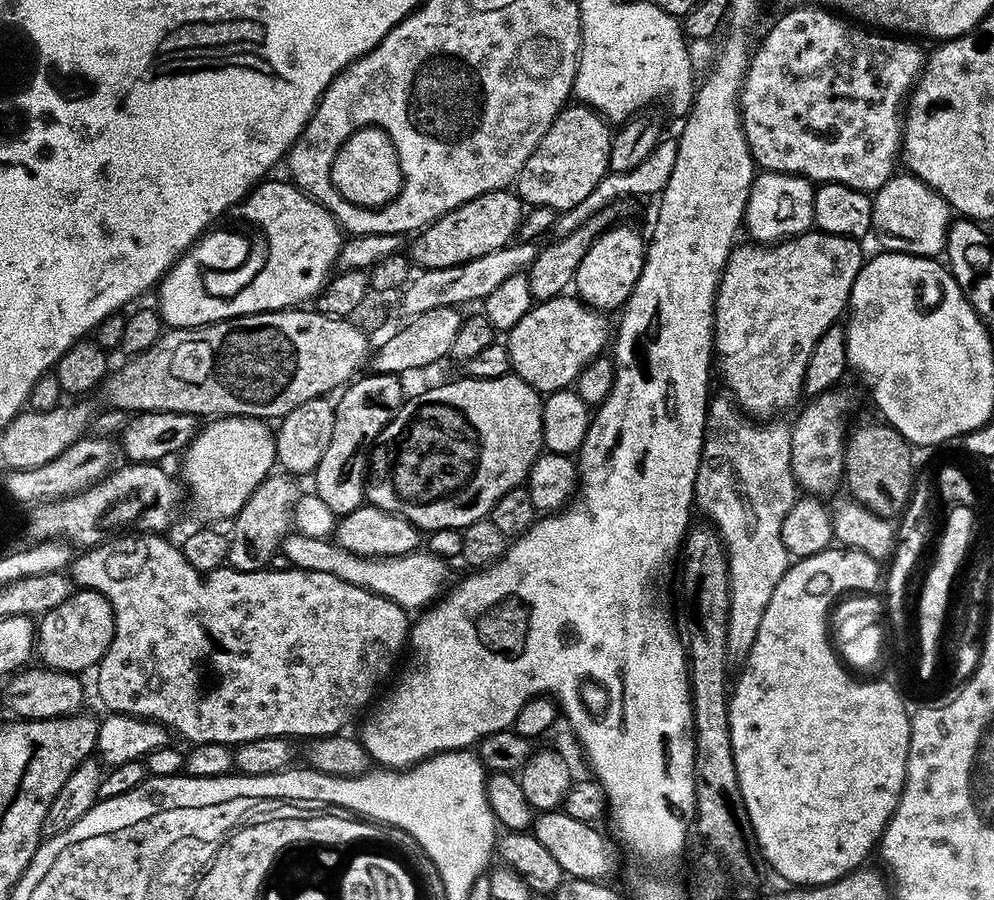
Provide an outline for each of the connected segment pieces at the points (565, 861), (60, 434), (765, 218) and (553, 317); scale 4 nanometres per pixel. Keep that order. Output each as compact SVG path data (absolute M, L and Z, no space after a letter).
M563 810L555 812L542 812L535 817L536 828L534 834L542 846L546 846L547 852L558 862L558 866L564 871L565 877L577 880L607 881L607 876L616 872L620 864L620 854L616 850L618 844L615 839L603 836L589 821L570 818Z
M72 402L69 408L48 408L45 412L21 411L2 430L4 460L9 469L40 467L56 459L76 440L85 435L94 415L84 402Z
M761 171L750 186L750 194L744 211L743 227L753 241L758 244L774 244L781 240L791 240L809 231L814 224L814 198L816 188L813 181L805 176L795 176L785 172Z
M563 294L552 300L541 300L533 303L531 310L506 333L506 343L510 350L512 372L521 376L530 387L541 394L561 392L563 388L572 388L582 370L594 357L605 351L604 343L609 343L610 328L608 332L609 317L605 313L588 307L583 300L572 294Z

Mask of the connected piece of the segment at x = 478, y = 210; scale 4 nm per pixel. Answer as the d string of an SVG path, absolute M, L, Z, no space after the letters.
M508 188L470 198L470 202L439 216L415 237L417 240L412 244L410 259L417 269L423 270L458 266L491 251L502 250L517 239L525 213L524 201Z

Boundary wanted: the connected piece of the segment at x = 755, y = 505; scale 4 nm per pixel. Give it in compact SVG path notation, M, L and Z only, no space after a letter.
M713 395L708 405L708 422L696 475L694 500L698 508L709 516L705 517L718 531L727 552L731 596L728 654L733 661L743 662L748 659L748 651L754 646L758 626L762 626L762 614L766 614L770 594L774 594L774 586L782 582L790 567L788 551L786 546L782 546L782 518L786 518L786 510L790 510L798 498L798 485L791 468L791 427L787 423L754 422L753 417L741 411L735 400L724 396Z

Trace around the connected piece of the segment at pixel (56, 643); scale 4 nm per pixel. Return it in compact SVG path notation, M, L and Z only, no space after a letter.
M76 590L60 606L45 612L38 620L35 655L48 669L79 673L99 665L114 638L114 610L101 592Z

